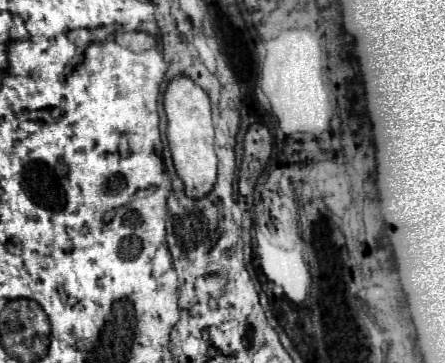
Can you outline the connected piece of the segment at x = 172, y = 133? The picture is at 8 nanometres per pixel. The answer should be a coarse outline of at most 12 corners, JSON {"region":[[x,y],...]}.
{"region":[[187,75],[165,91],[167,141],[189,197],[217,177],[209,95]]}

